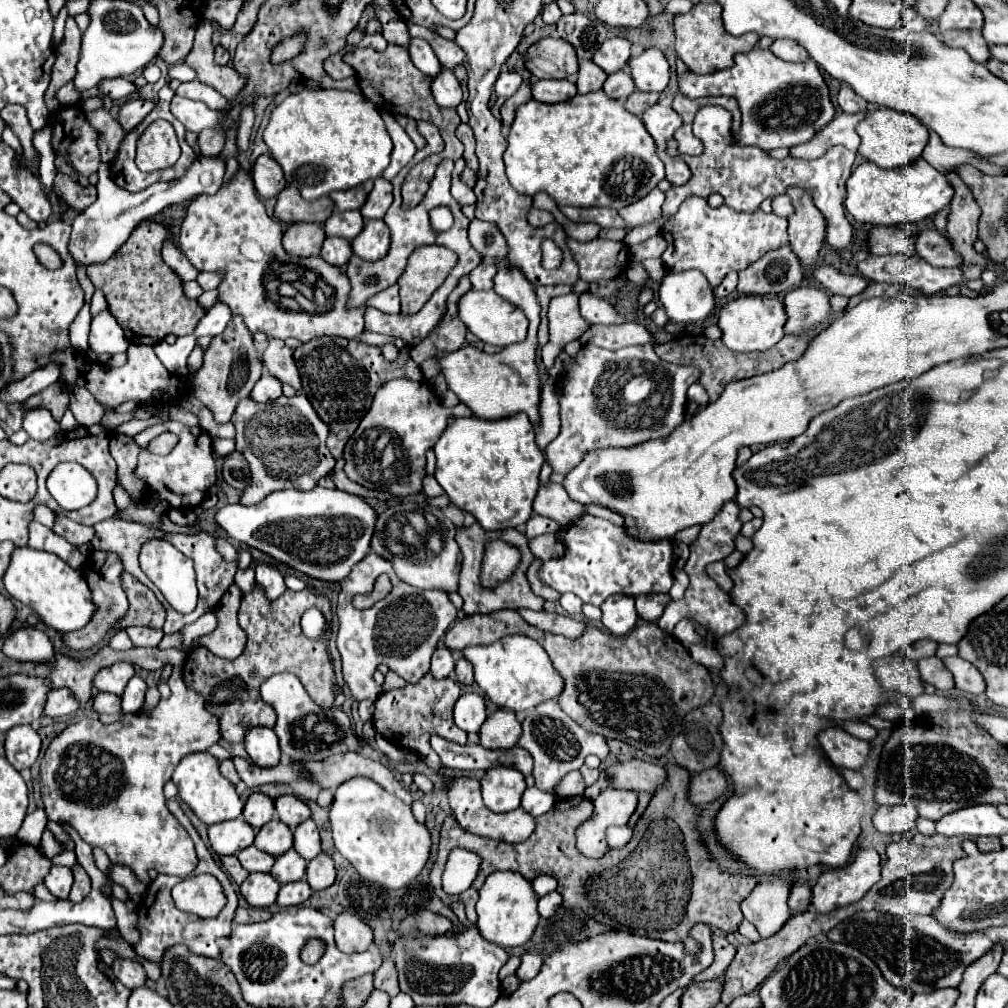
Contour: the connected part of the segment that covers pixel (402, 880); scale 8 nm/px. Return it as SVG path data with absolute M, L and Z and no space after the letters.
M352 777L336 789L330 805L330 825L336 849L354 865L354 869L364 879L388 889L408 885L428 861L432 845L428 829L414 819L408 805L366 777Z

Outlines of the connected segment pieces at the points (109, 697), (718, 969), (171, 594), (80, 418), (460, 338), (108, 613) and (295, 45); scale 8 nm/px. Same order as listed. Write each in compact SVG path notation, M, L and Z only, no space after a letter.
M98 693L94 697L94 709L98 713L118 713L120 711L120 697L112 693Z
M714 933L714 953L716 953L716 961L714 961L714 965L712 967L708 967L706 971L702 971L694 981L702 981L702 979L714 979L714 977L722 977L724 975L724 969L730 965L730 961L734 959L734 945L726 939L726 937L722 937L722 935L718 935L718 933Z
M154 541L154 543L144 545L140 553L140 567L150 577L150 581L158 585L162 595L170 599L170 605L178 613L192 613L196 609L198 587L196 587L196 577L194 577L194 563L188 557L184 557L176 547L164 541Z
M68 387L70 391L70 411L74 413L76 421L84 427L102 425L102 417L106 411L94 401L94 395L86 387Z
M464 275L458 281L458 287L446 299L446 313L444 313L442 321L428 333L428 337L424 341L420 341L416 347L410 349L410 357L414 359L416 365L422 365L426 359L436 357L438 353L460 349L460 345L464 343L466 325L458 319L456 305L458 305L460 295L464 295L470 289L472 289L470 279L468 279L468 275Z
M106 553L104 555L106 559L106 565L100 569L100 571L94 571L94 581L90 579L90 589L92 589L92 597L94 597L94 605L96 605L96 615L92 617L90 625L80 629L80 631L74 631L74 633L64 633L64 641L66 645L72 649L72 651L86 651L90 647L94 647L110 629L112 625L126 613L126 595L124 595L124 589L122 589L122 583L120 583L120 573L122 573L122 561L114 555L114 553Z
M294 33L294 37L286 37L286 41L280 41L280 45L274 47L270 61L274 61L274 65L282 65L282 61L290 61L290 57L298 57L296 53L302 51L304 39L306 37L302 37L302 33Z

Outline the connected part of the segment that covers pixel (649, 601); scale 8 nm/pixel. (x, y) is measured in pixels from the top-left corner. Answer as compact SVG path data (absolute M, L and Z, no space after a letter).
M640 595L636 597L636 609L640 619L658 621L664 611L664 605L670 601L670 595Z

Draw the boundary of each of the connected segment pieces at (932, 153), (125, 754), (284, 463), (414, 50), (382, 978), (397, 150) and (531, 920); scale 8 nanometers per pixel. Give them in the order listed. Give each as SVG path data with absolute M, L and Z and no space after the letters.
M936 133L930 135L930 141L928 141L928 145L926 145L922 157L924 157L934 169L942 171L942 175L946 175L950 169L954 169L956 165L962 165L962 163L972 163L974 167L982 169L982 171L988 173L988 175L1000 175L1000 173L1002 173L1002 167L984 163L984 161L980 161L980 159L978 159L974 153L970 153L970 151L946 147Z
M176 665L176 667L172 669L172 677L170 677L170 679L172 679L172 695L170 695L170 699L162 699L162 701L158 703L158 707L156 707L152 713L148 713L148 715L136 715L136 713L134 713L134 715L126 715L122 721L112 723L112 725L104 725L104 723L100 723L96 717L82 717L82 719L76 721L74 725L66 727L66 729L50 743L50 747L46 749L46 755L44 755L44 759L42 759L42 765L40 765L40 783L42 783L40 793L42 793L44 811L46 811L48 819L70 823L90 847L100 847L100 849L106 851L106 855L110 857L110 861L128 865L128 867L138 875L138 879L144 881L144 883L150 881L150 879L148 879L148 869L156 869L158 873L176 875L176 877L182 877L182 879L184 879L186 875L190 875L190 873L196 869L198 859L196 859L194 843L192 843L190 835L186 833L186 829L184 829L184 827L174 819L174 815L166 809L166 803L164 803L166 799L164 799L162 789L164 789L164 783L172 777L172 773L174 773L174 769L178 767L178 763L180 763L186 755L198 753L198 751L206 751L210 745L218 743L218 739L220 739L218 719L206 709L206 703L202 701L202 695L200 695L200 693L194 693L194 689L190 689L190 687L182 681L182 667L180 667L180 665Z
M296 395L296 397L278 397L272 403L254 403L250 397L240 401L234 415L232 423L236 427L236 451L240 451L252 471L252 483L244 489L240 503L242 505L252 505L262 501L266 495L270 495L276 489L300 489L300 491L310 491L318 485L318 481L326 475L332 473L336 459L330 455L326 447L326 437L328 437L328 425L316 415L312 409L308 397Z
M410 37L408 53L410 53L410 59L412 59L414 67L418 67L422 73L426 73L430 77L436 77L442 71L442 65L440 65L438 57L434 55L434 51L430 49L430 45L424 39Z
M384 959L382 967L374 973L374 987L380 991L386 991L390 997L394 997L400 989L398 989L398 977L396 977L396 969L394 969L394 961Z
M382 113L384 115L384 121L386 121L386 129L392 137L392 143L394 143L394 151L392 151L392 163L388 165L388 169L382 173L382 179L392 179L398 175L398 171L410 163L410 159L414 157L416 153L416 145L412 143L412 139L408 137L408 133L400 127L400 123L394 119L394 115L390 113Z
M494 871L490 877L486 877L482 889L480 889L480 899L476 903L478 911L478 931L486 941L492 941L500 947L518 947L524 945L536 925L538 925L538 895L526 877L520 873L510 873L510 871Z

